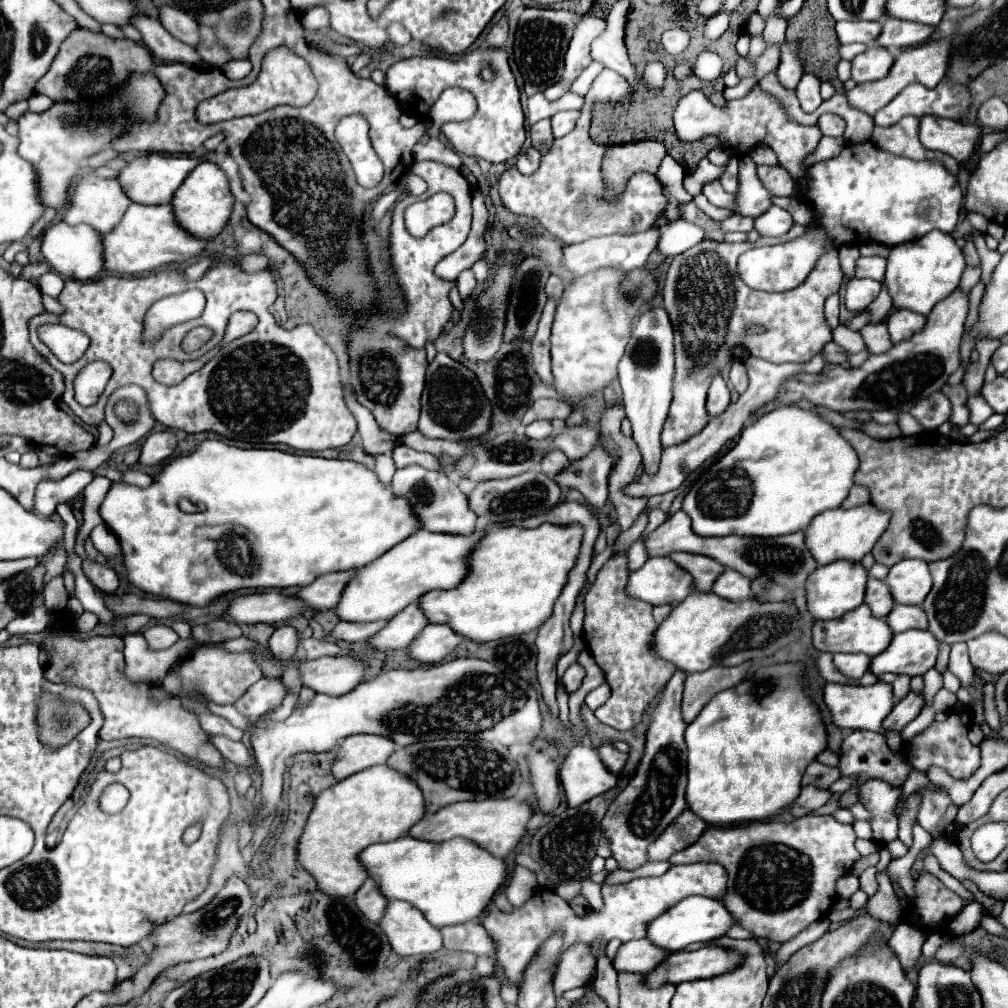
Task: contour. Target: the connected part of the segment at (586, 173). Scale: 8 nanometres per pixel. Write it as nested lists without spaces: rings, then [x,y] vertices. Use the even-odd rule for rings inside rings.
[[[585,107],[573,132],[563,138],[557,138],[547,154],[541,156],[537,172],[523,176],[515,166],[507,168],[498,181],[499,196],[505,208],[513,214],[523,214],[537,218],[543,228],[561,240],[563,244],[579,244],[595,236],[609,234],[637,234],[657,226],[657,218],[667,206],[667,198],[661,192],[661,184],[655,174],[635,172],[625,190],[615,198],[605,198],[605,186],[601,176],[601,160],[607,144],[595,144],[589,136],[592,120],[592,108]]]

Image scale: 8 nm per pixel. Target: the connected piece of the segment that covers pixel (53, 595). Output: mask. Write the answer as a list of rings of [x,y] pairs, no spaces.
[[[53,578],[47,586],[45,586],[45,606],[49,610],[63,610],[65,604],[69,600],[69,594],[63,586],[63,578]]]

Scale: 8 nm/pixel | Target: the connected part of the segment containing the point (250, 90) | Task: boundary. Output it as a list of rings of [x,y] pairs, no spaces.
[[[275,48],[271,50],[261,66],[259,78],[250,86],[229,89],[219,96],[213,96],[211,100],[205,100],[197,108],[197,118],[203,124],[215,124],[223,120],[231,120],[235,116],[247,116],[247,114],[261,114],[265,110],[271,110],[275,106],[305,106],[309,104],[317,94],[318,83],[309,64],[297,54],[293,54],[289,48]]]

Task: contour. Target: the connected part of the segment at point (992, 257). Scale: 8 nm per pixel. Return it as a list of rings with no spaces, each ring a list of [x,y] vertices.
[[[975,232],[975,248],[977,248],[979,256],[981,256],[981,270],[983,270],[981,280],[983,280],[983,284],[987,286],[987,284],[991,282],[991,274],[993,274],[995,266],[997,266],[999,260],[1001,260],[1001,254],[999,254],[999,252],[991,252],[991,250],[985,246],[985,240],[983,240],[983,236],[981,236],[979,232]]]

